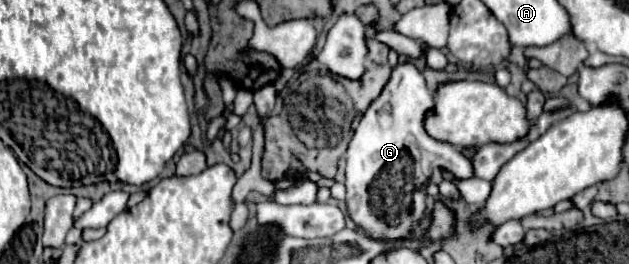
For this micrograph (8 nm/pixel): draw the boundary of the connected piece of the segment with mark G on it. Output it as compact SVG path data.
M412 61L398 63L392 69L392 75L378 95L374 103L364 111L360 125L354 131L354 137L348 147L348 165L346 165L346 205L350 219L364 231L368 231L376 239L398 239L410 233L416 233L418 221L424 217L426 203L424 203L424 187L434 171L434 167L448 167L448 171L456 179L472 179L474 167L470 159L466 159L456 147L448 143L440 143L422 127L422 115L434 105L432 91L426 87L424 75L416 69Z

